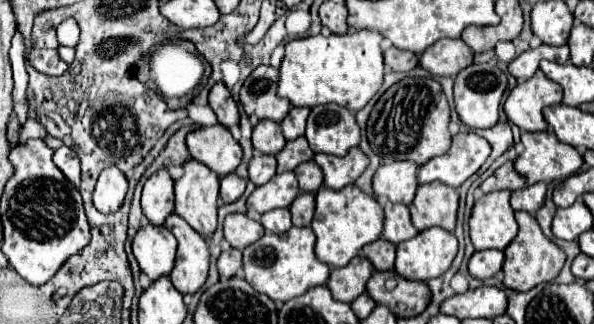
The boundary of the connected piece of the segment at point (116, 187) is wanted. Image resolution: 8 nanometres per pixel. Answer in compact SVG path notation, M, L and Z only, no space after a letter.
M109 166L97 178L97 184L93 190L93 204L99 212L105 212L105 214L115 212L121 206L125 192L127 192L127 180L123 172L115 166Z

